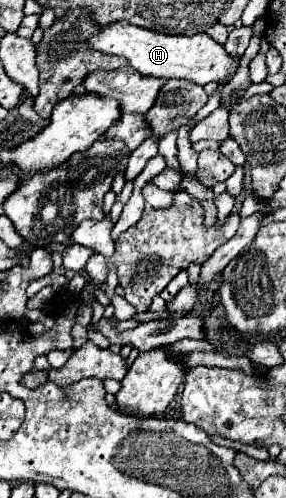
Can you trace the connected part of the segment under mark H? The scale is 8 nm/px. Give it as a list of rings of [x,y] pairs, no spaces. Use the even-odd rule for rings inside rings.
[[[120,23],[120,25],[106,25],[102,33],[90,39],[90,47],[102,53],[126,57],[130,65],[142,75],[160,77],[160,79],[188,79],[198,85],[206,85],[210,81],[222,83],[228,77],[236,75],[240,67],[240,57],[226,53],[226,49],[206,33],[164,35],[136,25]]]

